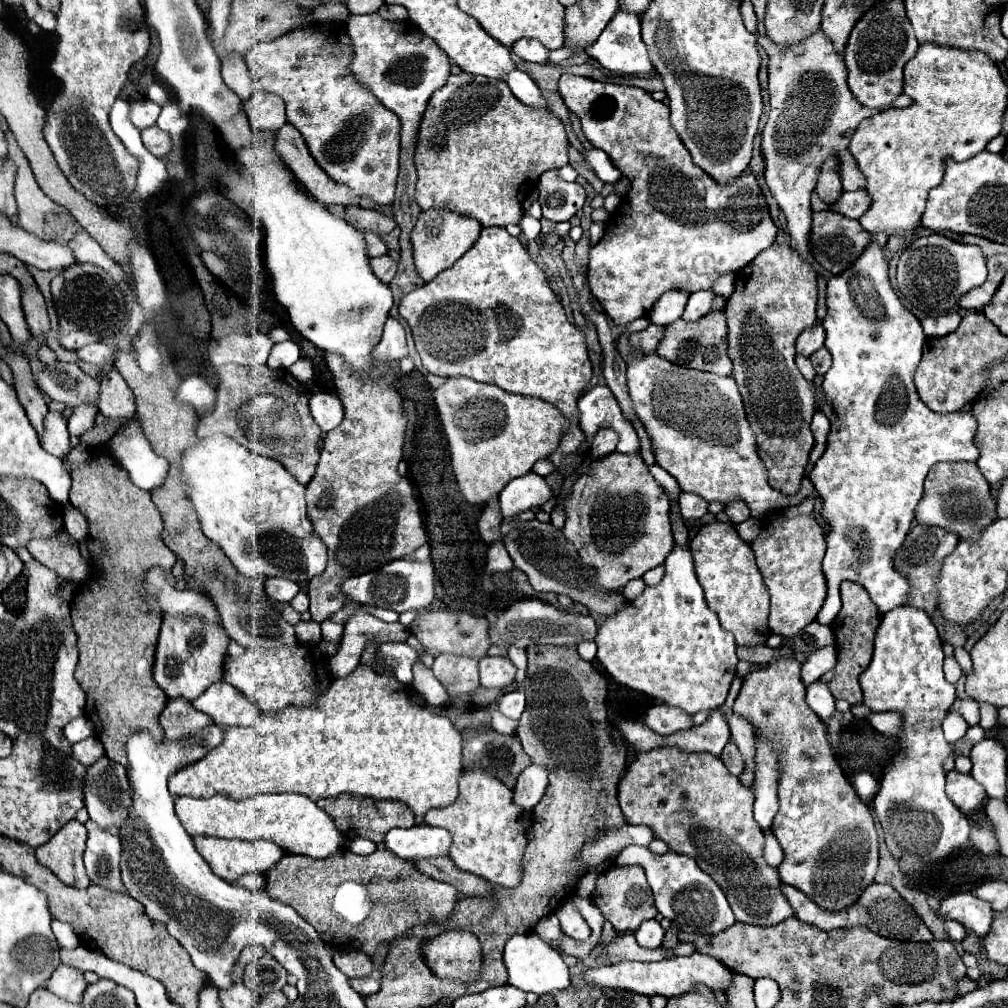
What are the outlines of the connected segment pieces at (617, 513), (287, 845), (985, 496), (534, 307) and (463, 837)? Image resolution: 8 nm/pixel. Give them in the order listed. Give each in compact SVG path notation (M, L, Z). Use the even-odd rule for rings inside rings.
M610 453L592 463L592 467L580 475L572 487L572 495L566 501L566 525L564 535L576 547L584 563L596 569L598 581L604 589L622 589L630 579L642 577L648 569L664 563L666 555L672 551L674 537L668 519L670 499L662 485L650 475L648 465L642 461L640 453Z
M280 793L280 795L256 795L256 797L252 797L252 799L244 799L244 801L232 801L232 799L228 799L228 797L224 797L224 795L214 795L214 797L210 797L210 799L196 799L196 797L178 797L176 799L176 815L178 815L178 819L182 821L182 825L184 825L184 829L190 833L190 835L212 835L212 837L220 837L220 839L236 839L236 841L244 841L240 839L248 839L248 841L267 841L263 839L268 839L268 841L274 841L276 845L280 845L286 853L296 853L296 855L308 855L308 857L314 857L314 859L326 859L326 857L330 857L330 855L334 855L338 849L340 849L340 843L342 843L342 835L340 835L340 831L336 829L336 825L334 825L334 821L312 801L312 799L308 799L308 797L304 797L304 795L294 795L294 793Z
M964 461L964 463L936 463L936 467L932 467L932 471L928 473L926 481L924 481L924 495L916 507L916 521L922 525L930 525L930 527L944 527L946 531L952 531L954 535L958 535L960 539L966 537L980 537L980 533L998 519L996 515L996 501L992 499L990 493L990 485L984 479L984 475L980 473L978 465L974 461Z
M488 227L480 231L476 245L460 257L450 269L436 275L430 283L410 291L400 303L400 315L412 329L416 351L422 365L438 377L470 377L474 381L496 385L508 393L538 397L556 405L566 419L572 421L570 431L562 437L552 463L562 475L570 475L582 461L576 451L584 441L578 427L578 397L592 377L592 365L586 351L584 333L566 319L566 313L550 289L544 273L528 257L522 243L508 235L502 227Z
M466 771L460 777L458 799L442 809L430 809L426 823L448 829L452 835L450 857L462 871L470 871L492 885L506 889L518 887L522 879L522 857L528 845L522 825L522 809L512 799L508 789L494 775L484 771Z

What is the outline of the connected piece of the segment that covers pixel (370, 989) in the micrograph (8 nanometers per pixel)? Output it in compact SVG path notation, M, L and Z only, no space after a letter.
M362 977L362 979L350 979L350 985L356 993L360 993L362 997L366 995L372 995L380 989L380 981L374 979L374 977Z

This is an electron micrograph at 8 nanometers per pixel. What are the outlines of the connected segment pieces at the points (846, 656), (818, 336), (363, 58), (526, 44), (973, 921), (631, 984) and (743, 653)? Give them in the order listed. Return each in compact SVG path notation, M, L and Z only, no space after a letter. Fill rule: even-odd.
M844 581L842 587L840 587L840 597L842 597L842 609L830 625L834 635L836 635L838 663L834 667L836 675L828 685L830 685L830 691L836 699L846 699L850 705L856 705L856 703L862 703L862 691L860 691L860 685L858 685L858 675L868 667L868 663L872 659L874 633L880 625L882 613L872 605L866 589L858 583Z
M816 323L816 325L804 329L798 335L798 339L796 339L796 351L800 355L806 355L808 357L808 355L812 355L814 351L818 351L824 345L824 337L826 337L826 333L824 333L822 325Z
M378 13L350 15L348 35L354 45L354 59L350 63L352 75L370 87L386 109L400 117L400 145L406 149L416 137L430 95L444 87L450 75L448 55L444 55L436 41L428 39L412 21L386 21Z
M518 39L512 45L512 53L516 53L520 59L524 61L532 61L532 63L548 63L548 49L536 41L536 39Z
M958 893L940 901L938 915L942 919L952 919L962 923L966 929L974 931L978 937L984 937L994 919L992 907L986 901L978 899L974 893Z
M694 953L690 957L672 957L672 959L662 959L658 963L642 963L642 961L622 961L618 965L600 965L598 969L588 969L586 975L582 975L580 983L584 985L594 985L602 989L628 989L640 995L664 995L664 997L676 997L686 993L692 985L704 983L712 991L716 989L726 989L730 985L732 971L724 967L720 961L716 961L710 955Z
M738 645L736 655L742 661L750 661L754 665L766 665L766 661L770 661L776 655L776 649L770 649L766 645L760 645L760 647L740 647Z

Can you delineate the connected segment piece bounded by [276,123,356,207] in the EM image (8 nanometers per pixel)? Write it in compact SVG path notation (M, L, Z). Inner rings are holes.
M286 123L282 129L278 129L276 151L282 155L282 159L292 169L296 179L306 187L306 191L316 201L324 205L342 205L342 207L348 207L356 201L356 195L352 195L352 189L332 181L316 165L302 135L292 125Z

